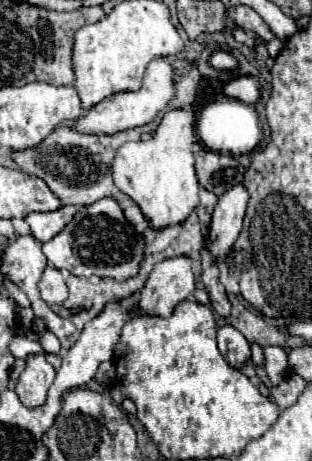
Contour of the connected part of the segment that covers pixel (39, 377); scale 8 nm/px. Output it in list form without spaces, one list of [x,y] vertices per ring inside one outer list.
[[[35,353],[25,357],[25,369],[21,371],[17,379],[17,395],[25,405],[41,405],[47,397],[47,389],[55,379],[55,369],[53,365],[45,359],[45,353]]]

